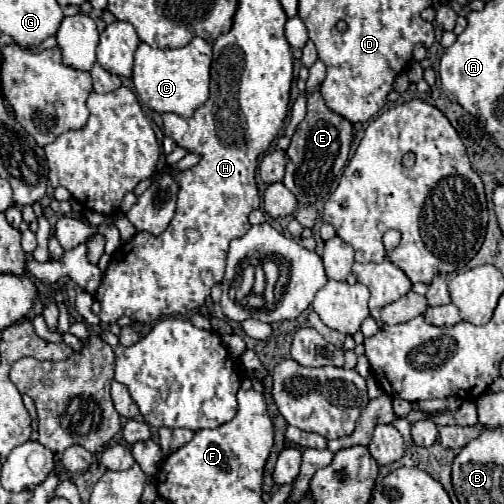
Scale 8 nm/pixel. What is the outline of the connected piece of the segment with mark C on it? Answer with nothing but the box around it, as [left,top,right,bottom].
[132,37,212,117]

